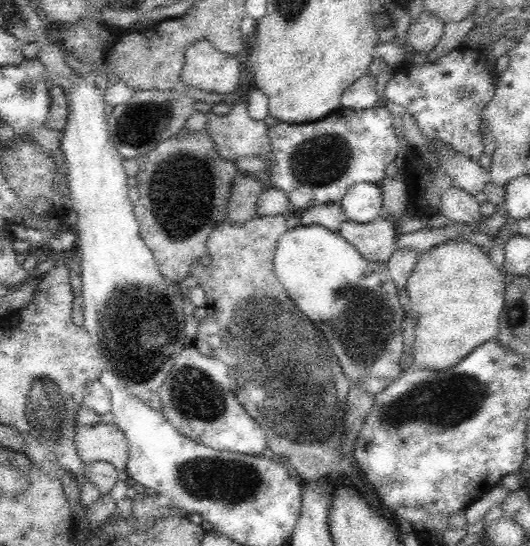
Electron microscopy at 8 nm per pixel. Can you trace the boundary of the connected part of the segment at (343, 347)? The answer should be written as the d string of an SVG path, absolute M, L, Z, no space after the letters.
M299 225L288 229L278 241L273 258L274 272L290 298L296 302L300 312L308 316L316 328L324 332L334 354L338 356L351 385L376 396L383 388L398 378L403 371L400 358L404 354L403 320L408 311L400 305L398 289L389 273L386 262L366 260L358 250L336 232L330 232L323 226Z

